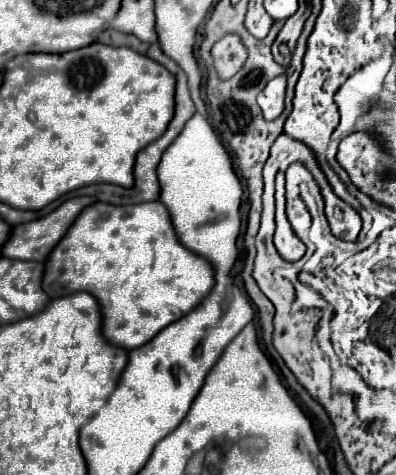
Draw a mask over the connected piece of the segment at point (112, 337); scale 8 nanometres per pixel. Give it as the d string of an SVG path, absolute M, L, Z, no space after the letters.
M98 201L90 205L78 221L74 221L64 241L60 241L54 253L50 253L42 287L50 297L64 297L76 291L92 293L102 307L104 337L112 345L130 351L146 345L164 327L196 309L212 291L214 283L214 269L210 261L192 253L178 241L170 213L160 201L138 205L110 205Z

